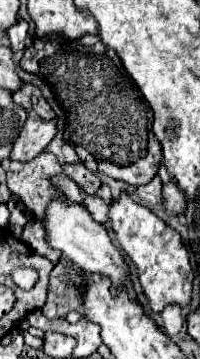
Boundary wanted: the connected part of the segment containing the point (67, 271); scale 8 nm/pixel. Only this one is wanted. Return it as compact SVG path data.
M61 258L49 276L49 298L41 312L47 318L63 318L71 310L79 310L83 306L83 290L85 278L77 266L65 258Z

